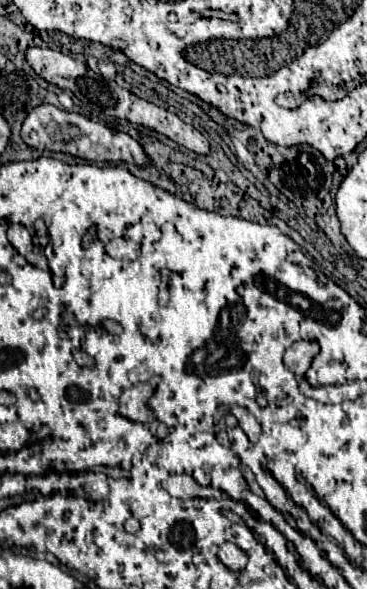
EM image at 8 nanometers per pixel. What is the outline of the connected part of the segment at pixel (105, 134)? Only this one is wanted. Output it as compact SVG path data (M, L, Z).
M37 105L25 117L21 127L21 139L39 151L61 151L71 153L89 161L127 161L127 163L145 163L143 147L127 133L117 133L103 123L95 123L79 113L69 113L55 105Z

